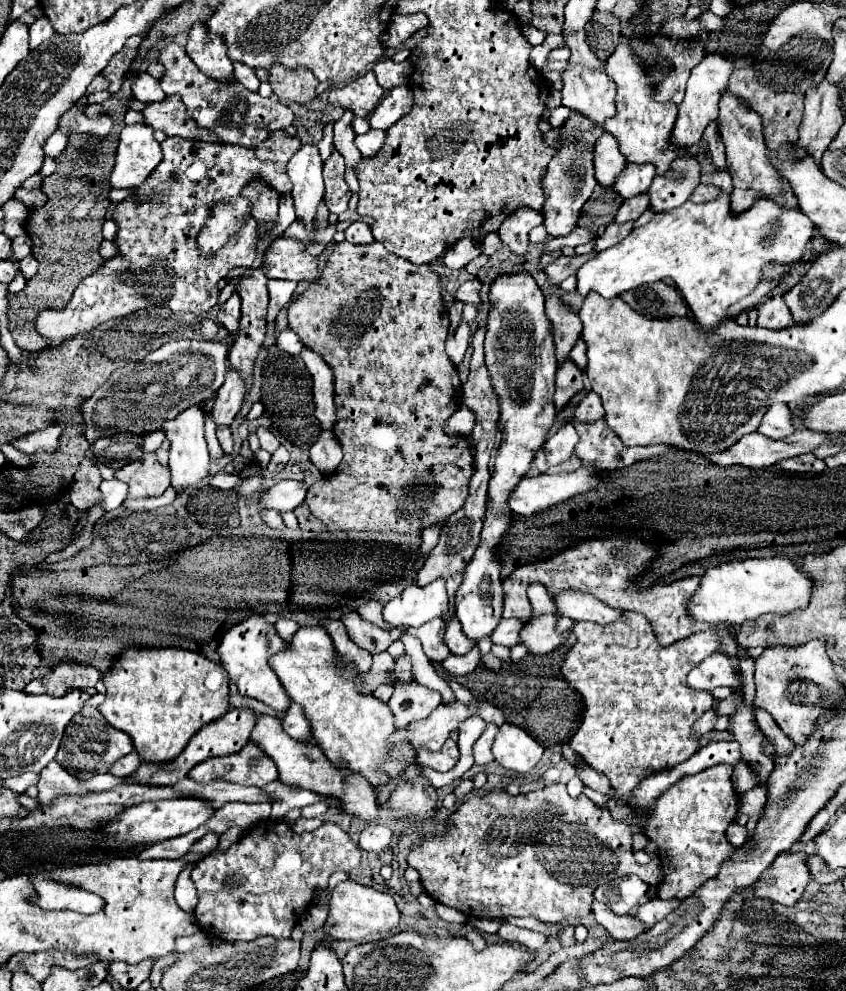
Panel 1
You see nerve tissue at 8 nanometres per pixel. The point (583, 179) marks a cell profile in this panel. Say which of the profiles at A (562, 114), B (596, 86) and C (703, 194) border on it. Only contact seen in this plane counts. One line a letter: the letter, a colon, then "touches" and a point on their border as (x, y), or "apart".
A: touches (566, 119)
B: touches (584, 115)
C: apart

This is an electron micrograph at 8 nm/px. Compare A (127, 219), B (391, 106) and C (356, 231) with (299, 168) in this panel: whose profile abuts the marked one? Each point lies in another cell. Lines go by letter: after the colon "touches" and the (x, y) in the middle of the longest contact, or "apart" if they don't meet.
A: touches (286, 168)
B: apart
C: apart

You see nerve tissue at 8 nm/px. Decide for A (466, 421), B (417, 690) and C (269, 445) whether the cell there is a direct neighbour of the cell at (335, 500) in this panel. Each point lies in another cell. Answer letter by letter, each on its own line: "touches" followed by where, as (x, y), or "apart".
A: touches (448, 421)
B: apart
C: apart

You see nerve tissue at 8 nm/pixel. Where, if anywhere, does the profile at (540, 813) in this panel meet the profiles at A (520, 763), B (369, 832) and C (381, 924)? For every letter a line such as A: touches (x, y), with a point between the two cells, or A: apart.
A: apart
B: apart
C: apart

